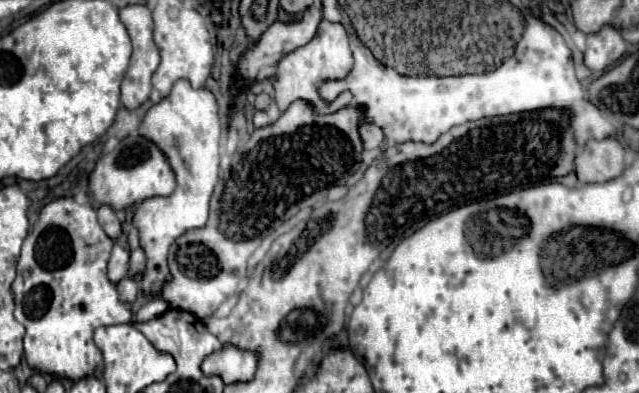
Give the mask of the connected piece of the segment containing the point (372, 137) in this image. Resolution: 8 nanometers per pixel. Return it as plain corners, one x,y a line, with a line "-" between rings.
362,122
358,126
358,132
360,132
360,138
362,138
362,144
366,150
372,150
372,148
380,148
380,144
384,142
384,132
380,126
376,124
368,124
368,122

